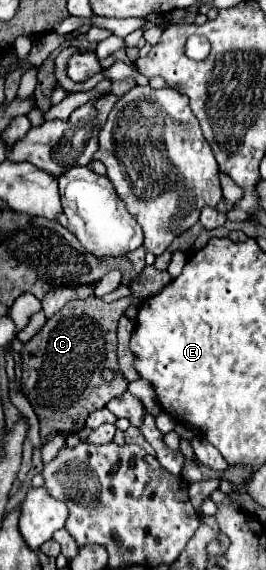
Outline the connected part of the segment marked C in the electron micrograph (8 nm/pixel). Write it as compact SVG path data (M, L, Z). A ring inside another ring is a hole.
M86 297L86 299L72 299L68 301L56 315L52 315L46 325L36 333L20 351L22 357L22 391L26 399L30 401L34 413L38 415L40 421L40 439L46 439L54 431L58 433L78 433L84 429L86 417L92 411L98 411L106 407L106 403L114 397L120 397L126 389L128 383L124 377L118 373L118 363L116 363L116 325L120 315L128 309L128 299L120 299L114 303L104 303L102 297ZM102 369L114 369L116 379L112 383L102 381L100 373Z

